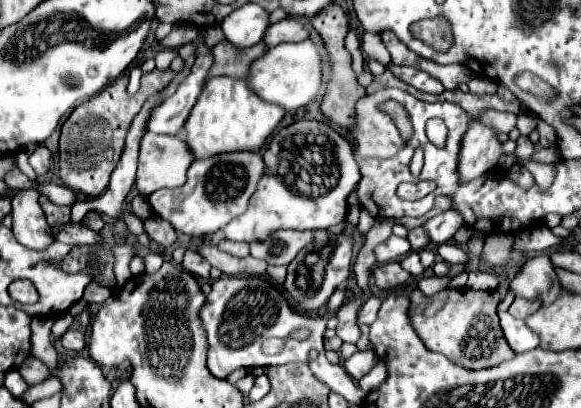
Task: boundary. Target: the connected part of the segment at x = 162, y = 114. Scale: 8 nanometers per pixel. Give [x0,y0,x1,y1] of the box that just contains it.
[147,53,213,135]

